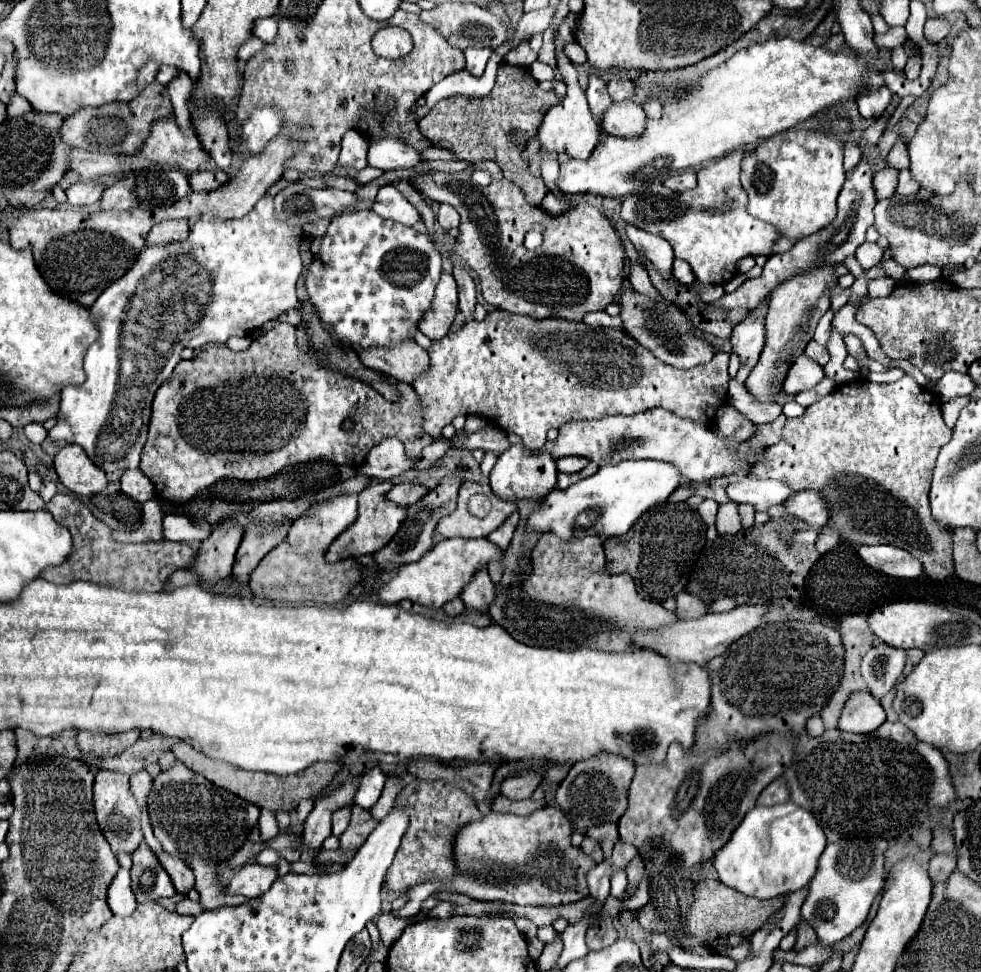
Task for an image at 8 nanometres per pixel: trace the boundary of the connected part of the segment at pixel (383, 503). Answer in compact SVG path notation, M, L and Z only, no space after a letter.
M378 482L372 484L368 488L364 488L358 494L358 502L360 502L360 512L358 518L354 520L354 524L350 524L350 528L346 528L332 544L330 550L326 554L326 562L338 562L344 558L352 558L352 556L362 556L362 554L374 554L380 548L384 548L392 536L396 534L400 522L406 518L406 508L392 504L390 500L386 500L386 492L392 488L390 482Z

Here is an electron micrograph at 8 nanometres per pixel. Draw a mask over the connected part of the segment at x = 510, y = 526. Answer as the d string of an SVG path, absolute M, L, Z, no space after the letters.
M514 512L510 518L506 518L506 522L504 522L500 528L496 528L496 530L488 536L488 540L494 542L494 544L500 546L500 548L508 548L516 526L518 526L518 512Z

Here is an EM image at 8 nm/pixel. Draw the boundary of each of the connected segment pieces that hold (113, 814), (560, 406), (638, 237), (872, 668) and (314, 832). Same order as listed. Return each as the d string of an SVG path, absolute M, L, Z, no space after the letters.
M98 770L96 780L94 780L94 812L96 812L98 826L102 828L102 834L106 836L114 854L118 854L118 852L132 854L138 848L138 844L142 842L140 808L130 792L126 774L112 772L112 770Z
M504 310L490 312L482 322L468 322L456 334L448 334L442 340L432 342L430 370L416 382L414 390L422 408L422 428L440 438L440 432L458 414L478 414L506 432L514 432L522 438L528 450L540 450L546 444L550 428L560 428L566 422L598 420L610 414L638 414L650 408L664 408L680 418L690 418L700 424L710 424L714 412L728 402L728 360L730 354L716 352L714 358L702 366L690 370L676 370L674 366L658 360L650 350L642 348L628 334L614 328L592 328L584 322L568 320L532 320L520 314L508 314Z
M626 226L626 234L630 238L630 242L634 244L634 248L652 262L652 266L662 274L664 280L670 280L672 284L680 284L674 274L672 274L672 262L674 262L674 254L670 244L664 238L658 238L650 232L638 230L634 226Z
M888 644L874 646L862 660L860 672L868 690L874 698L882 698L892 690L892 686L902 676L906 662L906 654L900 648L892 648Z
M354 778L352 782L344 784L342 788L338 788L334 794L326 796L326 798L318 798L314 810L310 812L310 816L304 822L304 832L300 836L302 846L306 850L318 850L322 848L322 842L326 836L332 834L332 824L330 824L330 816L334 810L354 804L354 792L356 792L356 784L358 778Z

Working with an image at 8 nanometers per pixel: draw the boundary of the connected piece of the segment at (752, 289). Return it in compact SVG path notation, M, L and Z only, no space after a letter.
M864 154L860 164L850 170L846 174L846 182L844 188L840 190L838 196L838 216L836 220L828 226L822 228L820 232L806 236L802 240L798 240L788 252L784 254L774 254L768 258L768 262L764 264L764 272L760 278L754 280L746 280L740 288L736 288L734 292L726 292L722 298L718 298L716 302L712 302L712 310L732 310L732 308L748 308L754 310L762 304L762 300L766 296L770 296L774 292L774 288L798 274L804 274L808 270L814 270L818 266L836 266L842 264L846 256L852 256L856 252L856 248L864 242L866 230L874 224L874 204L876 204L876 196L874 196L874 188L872 188L872 162L870 156Z

